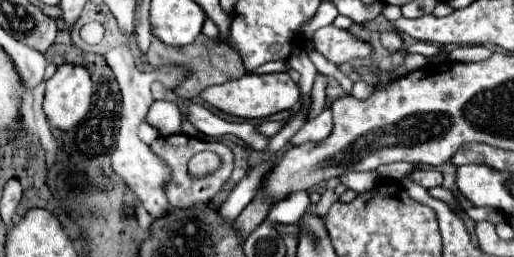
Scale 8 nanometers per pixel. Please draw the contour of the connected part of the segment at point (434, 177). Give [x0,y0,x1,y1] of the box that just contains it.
[411,169,443,189]

